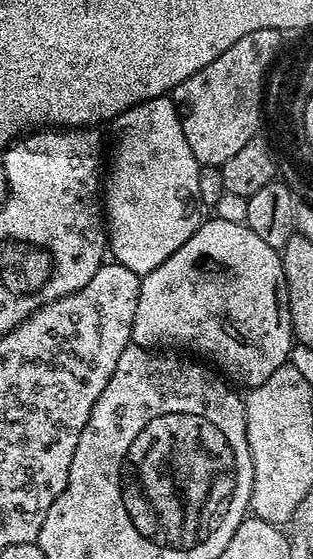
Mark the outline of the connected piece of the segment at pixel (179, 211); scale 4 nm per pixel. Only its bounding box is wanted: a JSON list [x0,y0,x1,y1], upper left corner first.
[104,96,204,275]

